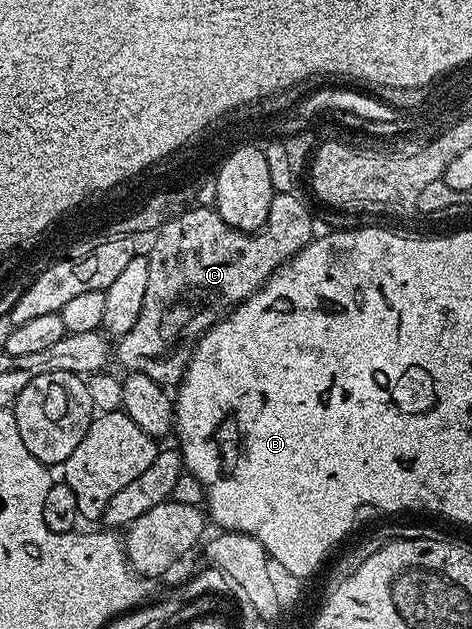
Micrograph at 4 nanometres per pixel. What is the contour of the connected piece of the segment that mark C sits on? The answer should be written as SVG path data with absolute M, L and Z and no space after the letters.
M293 193L274 194L267 221L258 231L235 229L227 225L227 221L223 221L223 217L219 217L212 206L196 205L158 228L151 239L153 248L147 251L147 294L143 297L143 309L139 309L139 321L135 321L135 329L131 329L116 344L117 359L126 367L126 372L138 371L162 385L180 384L197 340L204 335L205 330L256 293L278 267L282 267L296 251L303 249L314 238L313 219L295 196Z

